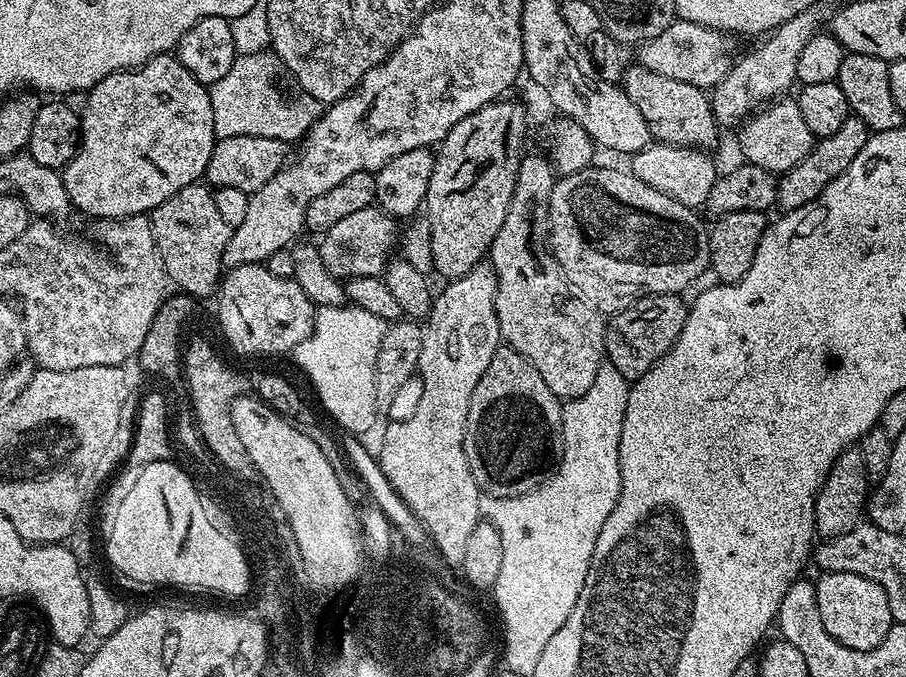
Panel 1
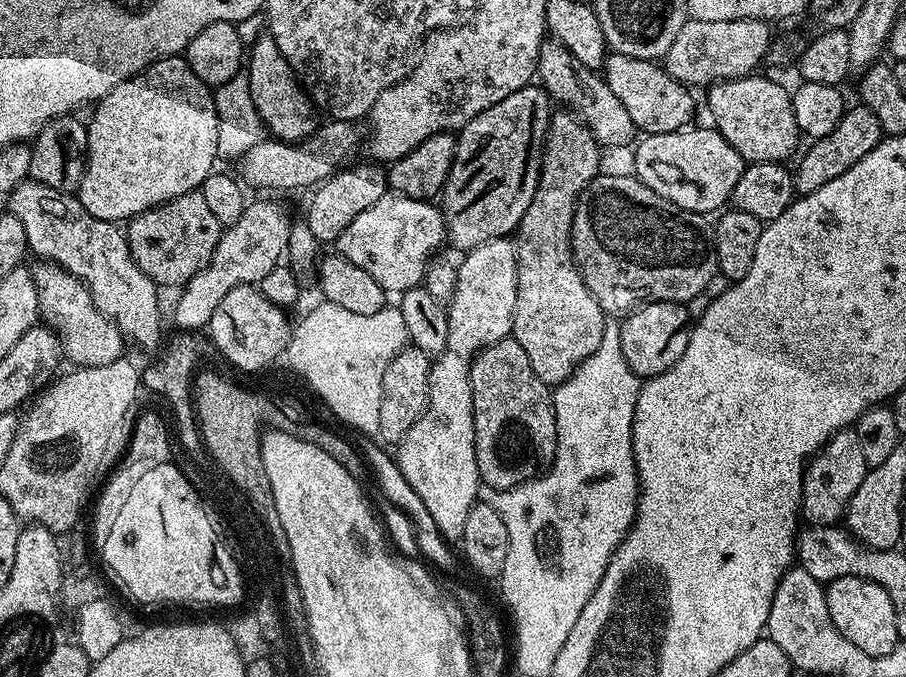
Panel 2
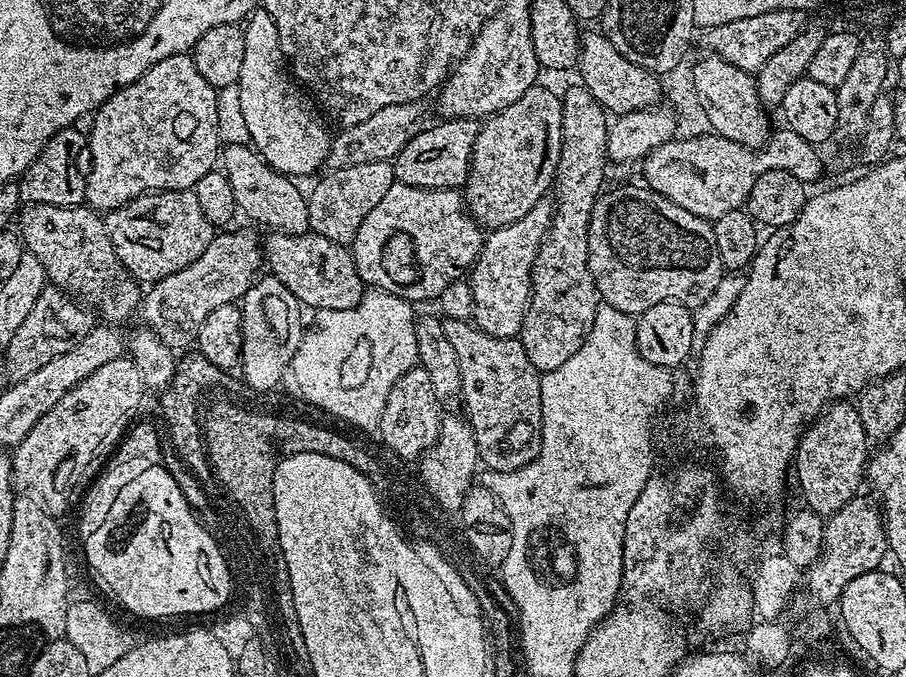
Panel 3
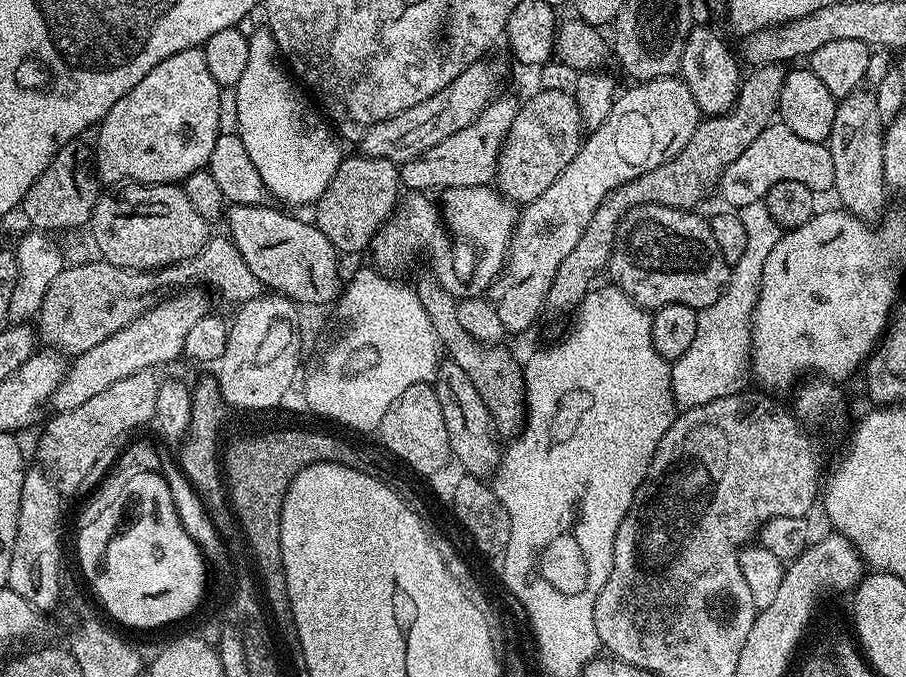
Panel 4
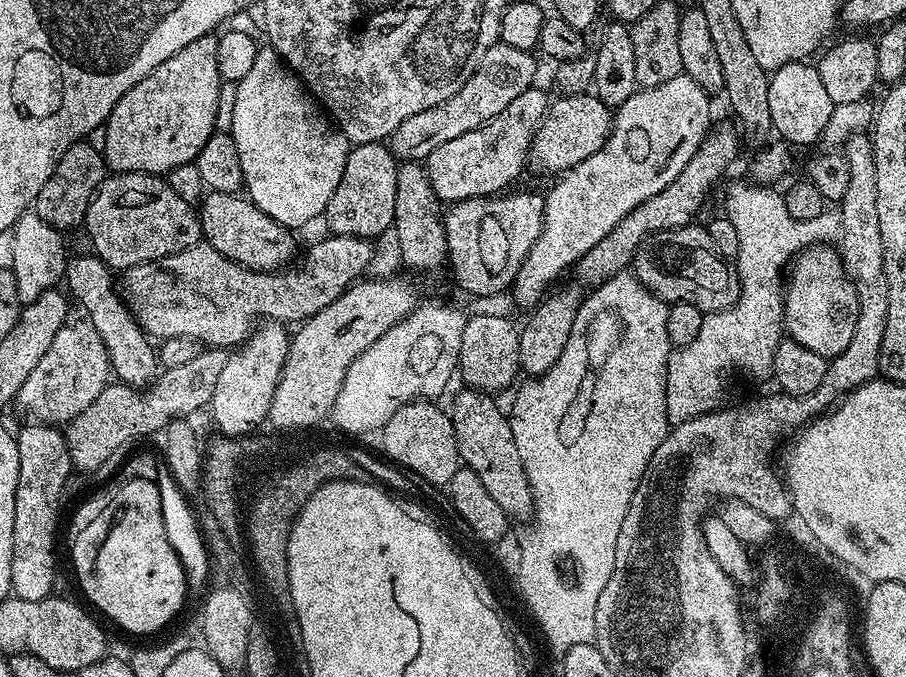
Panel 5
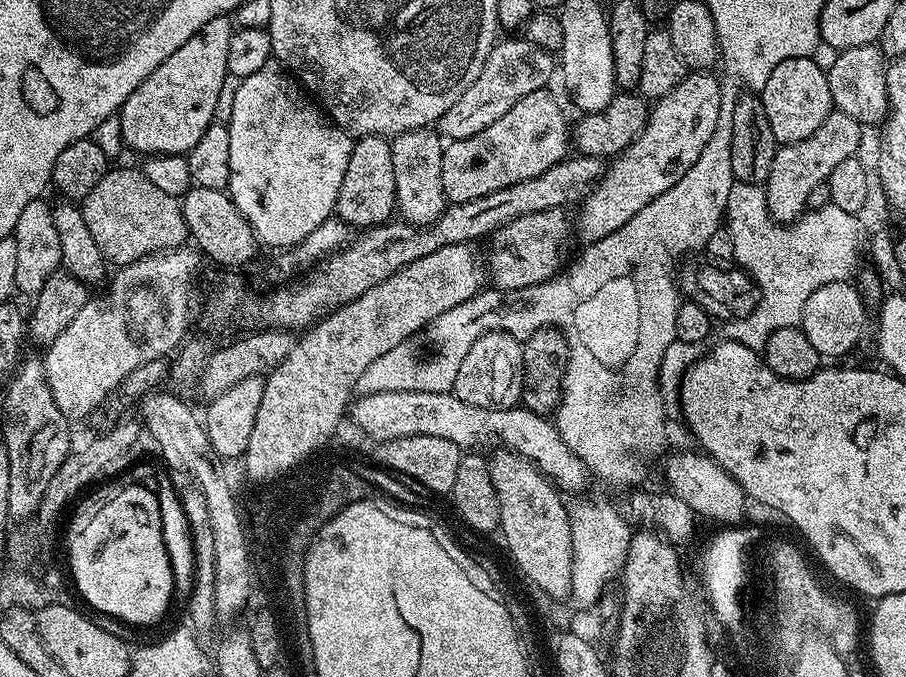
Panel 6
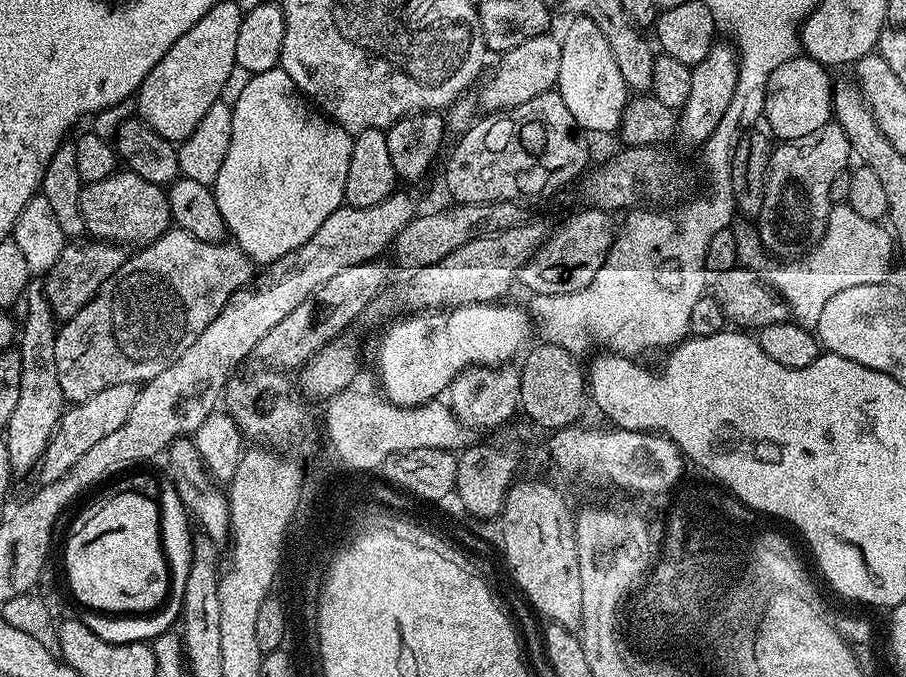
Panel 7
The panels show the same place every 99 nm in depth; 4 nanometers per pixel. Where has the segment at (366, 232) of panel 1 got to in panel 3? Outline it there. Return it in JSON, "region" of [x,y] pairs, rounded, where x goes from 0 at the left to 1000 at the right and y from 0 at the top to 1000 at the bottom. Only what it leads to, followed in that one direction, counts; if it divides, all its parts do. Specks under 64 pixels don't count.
{"region":[[[438,269],[404,316],[386,371],[407,427],[429,431],[451,446],[480,445],[492,422],[509,412],[525,388],[535,350],[504,279],[458,278]]]}

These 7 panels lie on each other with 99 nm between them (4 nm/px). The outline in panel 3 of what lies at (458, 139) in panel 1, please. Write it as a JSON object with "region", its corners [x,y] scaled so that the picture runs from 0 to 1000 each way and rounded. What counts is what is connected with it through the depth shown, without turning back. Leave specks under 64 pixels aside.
{"region":[[[588,127],[553,165],[533,179],[521,223],[517,270],[510,288],[521,323],[531,338],[563,334],[606,288],[620,222],[620,151],[605,130]]]}

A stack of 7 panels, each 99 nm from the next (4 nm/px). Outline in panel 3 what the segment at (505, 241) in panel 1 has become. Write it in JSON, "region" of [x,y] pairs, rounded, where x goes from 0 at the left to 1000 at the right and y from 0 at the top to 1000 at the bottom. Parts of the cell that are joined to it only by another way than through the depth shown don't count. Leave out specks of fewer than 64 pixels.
{"region":[[[632,123],[632,130],[620,136],[620,222],[618,238],[614,247],[611,267],[611,312],[609,331],[605,335],[603,350],[593,371],[592,386],[587,402],[587,433],[579,473],[575,479],[572,495],[576,511],[581,517],[581,529],[589,535],[592,548],[599,552],[616,547],[620,535],[628,532],[647,505],[651,487],[656,482],[656,470],[660,453],[660,433],[658,418],[651,405],[649,391],[649,341],[651,340],[651,316],[658,303],[658,291],[663,288],[667,272],[667,239],[671,229],[671,192],[673,185],[672,167],[659,151],[656,139],[643,124]]]}

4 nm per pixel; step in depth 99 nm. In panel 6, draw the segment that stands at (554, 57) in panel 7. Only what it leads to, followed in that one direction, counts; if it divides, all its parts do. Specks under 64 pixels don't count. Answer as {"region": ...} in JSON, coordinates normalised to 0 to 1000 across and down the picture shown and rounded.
{"region":[[[577,56],[571,59],[553,58],[541,74],[528,115],[514,127],[514,139],[488,168],[483,180],[483,194],[491,208],[498,210],[519,204],[528,198],[528,192],[536,192],[536,186],[542,186],[544,180],[550,180],[563,157],[576,151],[581,139],[589,139],[604,131],[605,117],[611,106],[610,78],[598,74],[598,68],[589,68],[586,62]]]}

